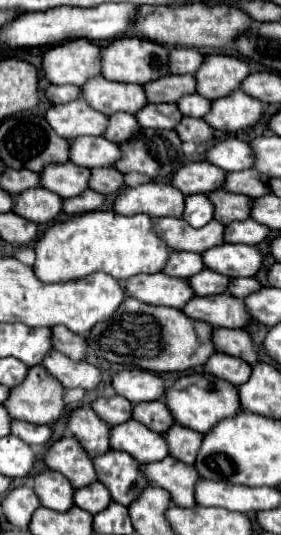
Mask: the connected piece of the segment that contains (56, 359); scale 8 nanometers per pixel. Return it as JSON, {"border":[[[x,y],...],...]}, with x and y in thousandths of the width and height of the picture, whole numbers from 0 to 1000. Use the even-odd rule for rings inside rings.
{"border":[[[181,654],[153,677],[146,677],[167,695],[203,707],[231,725],[295,725],[295,729],[324,729],[352,718],[352,688],[338,688],[331,680],[288,673],[288,677],[260,677],[238,665],[224,665],[203,654]]]}

